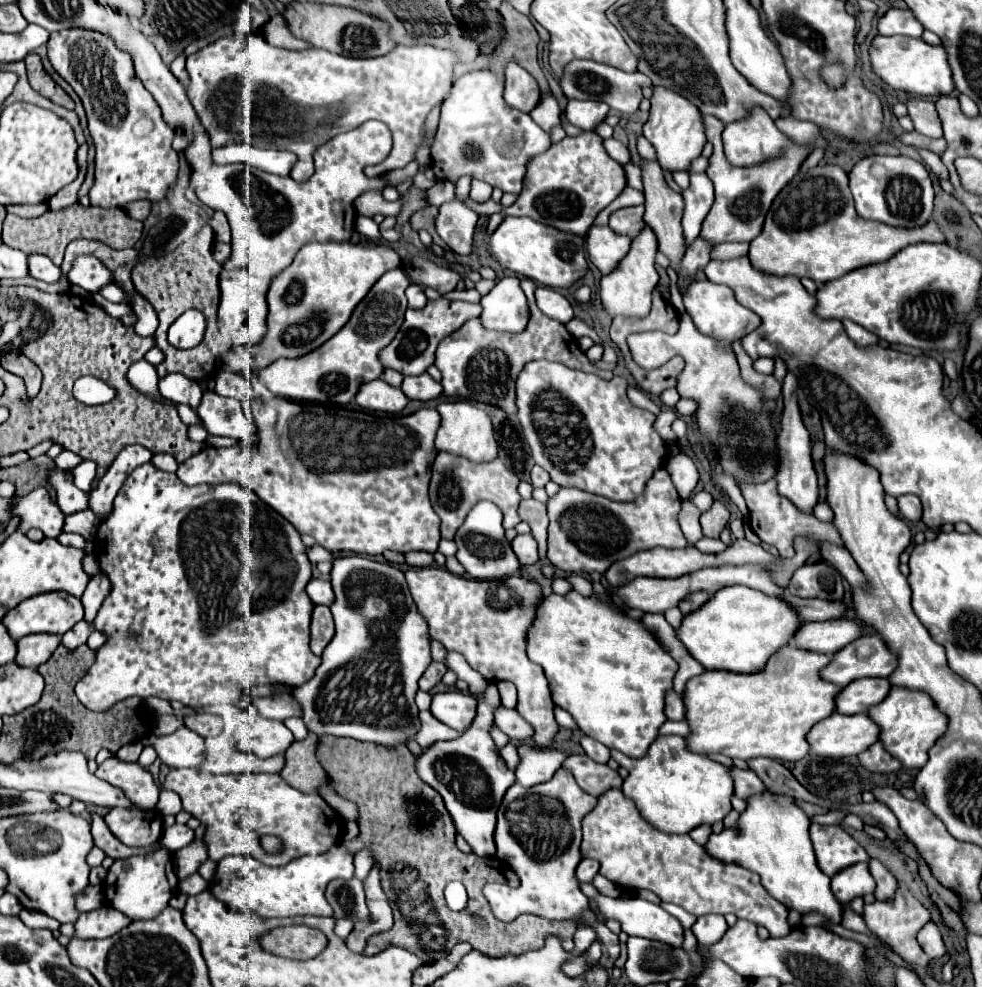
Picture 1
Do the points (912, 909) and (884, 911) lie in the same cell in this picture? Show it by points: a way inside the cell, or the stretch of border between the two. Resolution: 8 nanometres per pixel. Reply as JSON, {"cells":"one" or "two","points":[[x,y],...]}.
{"cells":"one","points":[[899,912]]}

